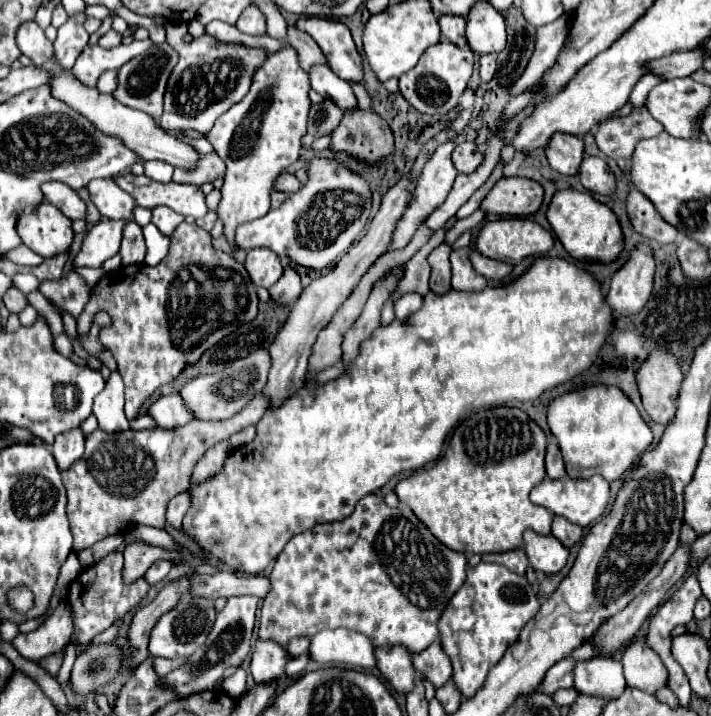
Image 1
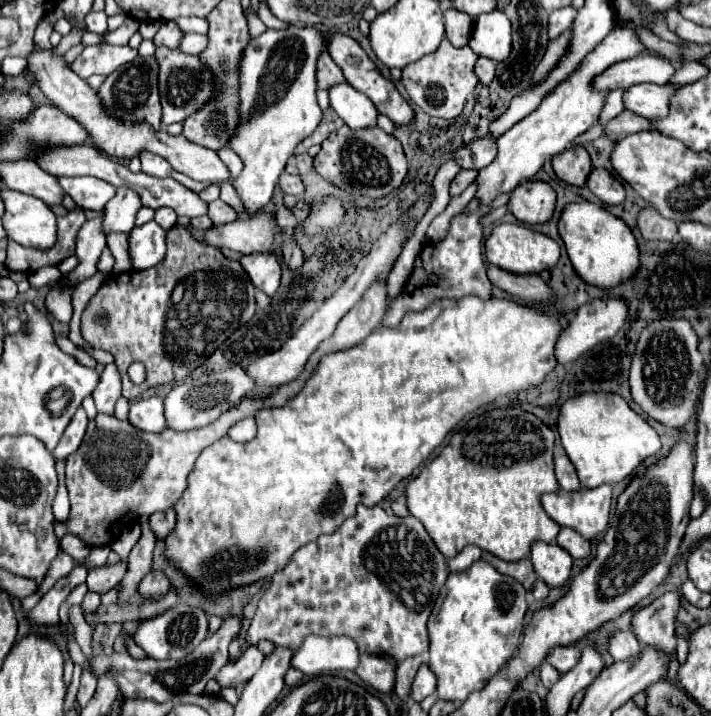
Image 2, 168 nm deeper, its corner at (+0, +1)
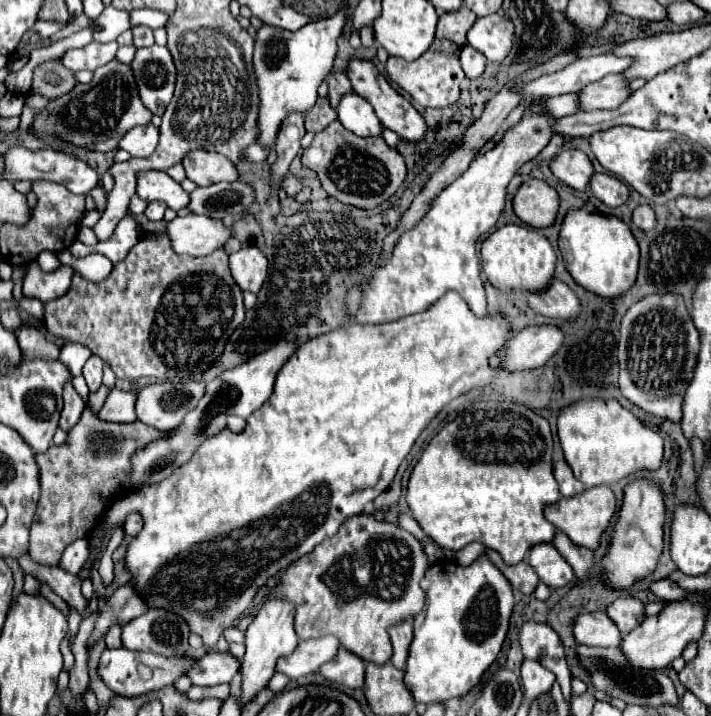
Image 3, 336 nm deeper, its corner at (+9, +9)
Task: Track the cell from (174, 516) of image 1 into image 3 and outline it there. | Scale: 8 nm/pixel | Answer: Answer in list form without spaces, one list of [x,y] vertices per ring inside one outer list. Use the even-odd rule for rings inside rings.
[[[131,513],[125,517],[125,533],[135,537],[143,529],[143,517],[139,513]]]

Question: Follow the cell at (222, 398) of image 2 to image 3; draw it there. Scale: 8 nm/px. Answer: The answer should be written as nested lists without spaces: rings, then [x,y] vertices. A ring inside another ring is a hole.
[[[155,383],[137,391],[137,419],[155,429],[173,429],[203,397],[203,383]]]

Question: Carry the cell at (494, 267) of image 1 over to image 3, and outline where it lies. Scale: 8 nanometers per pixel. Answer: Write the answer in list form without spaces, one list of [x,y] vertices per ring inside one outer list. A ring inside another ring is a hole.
[[[553,281],[547,293],[535,293],[527,295],[527,305],[551,319],[565,319],[565,321],[575,321],[581,315],[581,303],[577,295],[563,283],[563,281]]]

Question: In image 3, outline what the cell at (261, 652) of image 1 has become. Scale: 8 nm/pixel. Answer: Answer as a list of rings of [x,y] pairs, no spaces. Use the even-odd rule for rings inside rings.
[[[209,651],[199,661],[195,661],[191,671],[187,671],[187,677],[191,679],[193,685],[211,687],[211,685],[229,683],[233,679],[233,675],[237,673],[237,669],[239,669],[237,659],[231,657],[227,651],[223,651],[223,653]]]

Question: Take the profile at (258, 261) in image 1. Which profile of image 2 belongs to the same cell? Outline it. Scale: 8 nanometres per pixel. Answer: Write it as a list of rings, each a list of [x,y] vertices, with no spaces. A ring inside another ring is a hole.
[[[250,253],[244,255],[240,263],[256,289],[268,293],[270,297],[276,293],[280,285],[280,263],[274,253]]]

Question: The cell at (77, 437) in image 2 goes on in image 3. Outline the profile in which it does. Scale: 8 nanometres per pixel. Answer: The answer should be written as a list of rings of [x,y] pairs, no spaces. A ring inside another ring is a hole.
[[[67,381],[67,385],[63,387],[63,401],[65,401],[65,407],[61,411],[59,427],[69,431],[79,421],[79,417],[81,417],[81,413],[85,409],[85,401],[77,395],[77,391],[71,385],[71,381]]]

